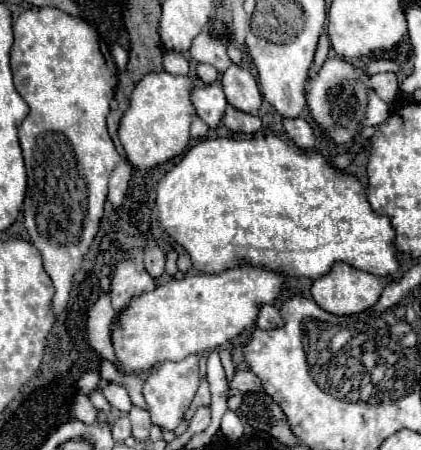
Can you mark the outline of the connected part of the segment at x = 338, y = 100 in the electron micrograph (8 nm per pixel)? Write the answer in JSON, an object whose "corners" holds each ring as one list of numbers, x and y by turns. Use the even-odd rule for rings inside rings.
{"corners":[[328,59,320,73,310,81,310,91,306,93,310,115,322,133,330,135,338,145,348,145,358,135,358,127,366,111,366,89,374,89,380,99,392,103,398,95,398,77,396,73,376,73,372,77,362,77,360,67,354,67,342,59]]}

